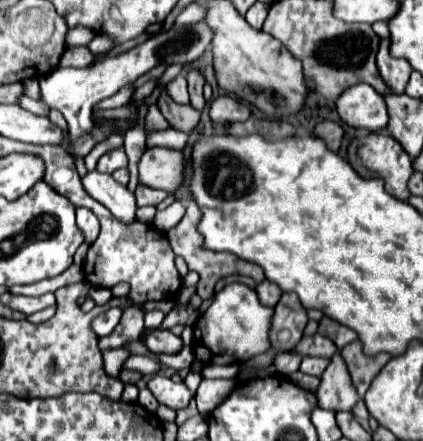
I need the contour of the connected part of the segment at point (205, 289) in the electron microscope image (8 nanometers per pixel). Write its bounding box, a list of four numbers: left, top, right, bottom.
[166,201,264,299]

